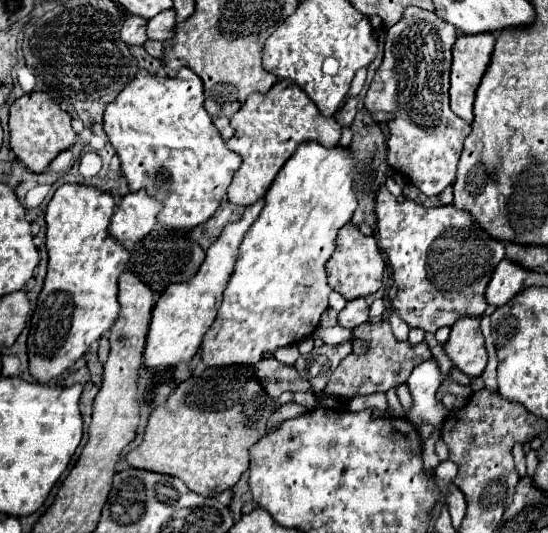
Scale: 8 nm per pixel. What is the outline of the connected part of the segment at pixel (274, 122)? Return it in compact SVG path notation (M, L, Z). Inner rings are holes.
M278 81L268 93L252 93L246 103L240 107L240 111L230 117L230 125L236 129L236 135L226 143L232 151L236 151L242 157L242 165L240 169L234 173L234 179L228 187L228 199L236 205L252 205L256 203L260 197L266 195L266 191L270 189L274 177L278 175L278 171L282 169L282 165L286 163L286 159L296 151L296 147L306 141L306 139L318 139L322 145L326 147L334 147L340 139L342 127L336 121L336 117L324 117L320 115L318 107L314 105L314 101L310 101L310 97L306 93L302 93L302 89L298 89L298 85L294 85L294 81Z

